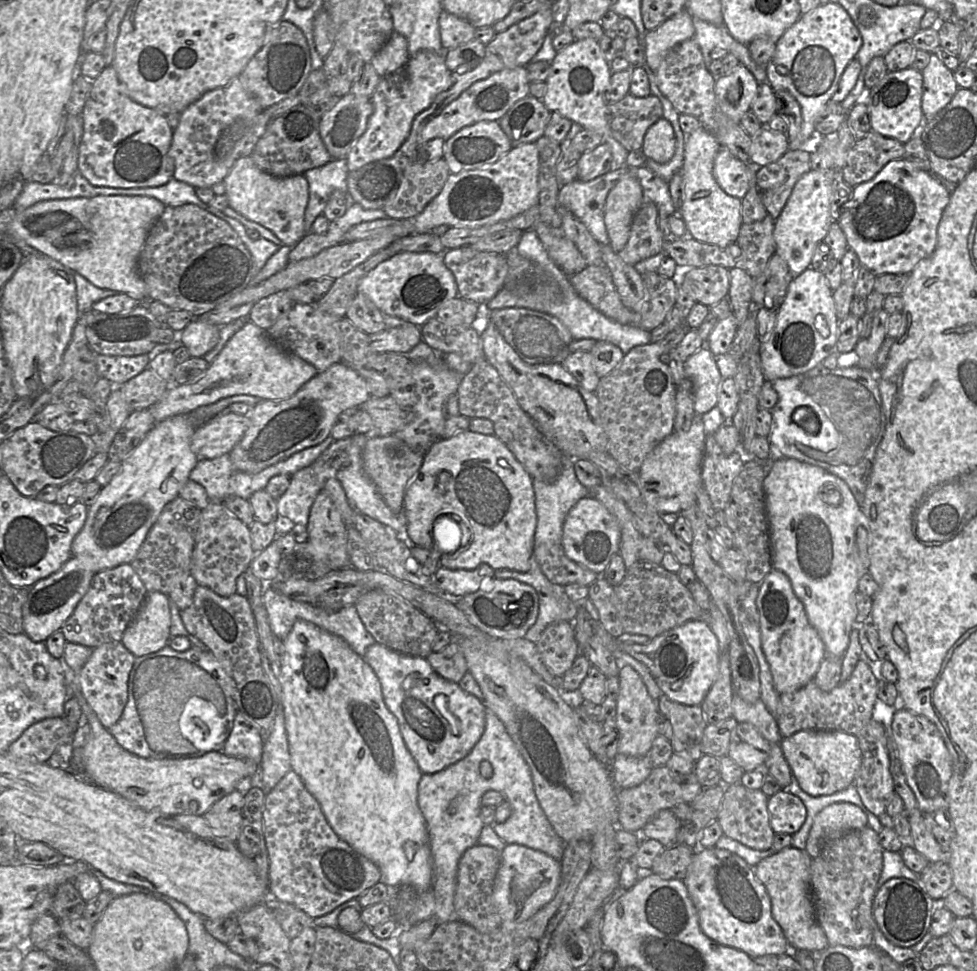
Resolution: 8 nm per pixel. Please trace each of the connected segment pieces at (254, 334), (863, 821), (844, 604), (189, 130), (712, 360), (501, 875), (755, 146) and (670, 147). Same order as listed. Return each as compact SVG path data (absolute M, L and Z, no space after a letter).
M247 320L226 342L219 354L209 364L204 375L187 384L173 384L165 394L149 410L155 422L162 421L179 414L189 414L195 409L215 403L216 401L234 395L251 395L260 400L282 400L291 397L301 386L317 374L316 368L300 357L280 349L273 343L265 330Z
M848 802L830 804L815 816L804 850L814 859L828 838L867 825L867 816L857 805Z
M795 458L774 460L763 485L773 569L789 578L827 654L843 657L856 621L858 582L867 573L856 543L862 509L843 479L820 466Z
M240 78L232 79L228 84L202 95L181 112L178 126L173 130L169 156L174 160L173 178L190 184L194 188L209 188L222 182L235 161L241 157L241 151L247 144L247 134L263 111L259 102L242 85Z
M704 346L685 361L684 368L686 378L693 384L695 412L703 415L718 403L719 386L723 377L716 356Z
M506 844L500 852L493 899L501 916L500 928L513 932L522 922L530 919L555 896L561 874L561 862L551 856L520 844Z
M767 125L750 137L750 159L754 166L763 167L776 162L789 149L787 135L770 130Z
M661 118L647 131L642 152L647 159L656 163L669 162L676 151L676 136L671 123Z

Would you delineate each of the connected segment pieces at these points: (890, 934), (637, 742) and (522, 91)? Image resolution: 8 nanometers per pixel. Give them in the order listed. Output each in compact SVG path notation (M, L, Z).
M895 877L887 880L876 891L872 912L879 929L891 943L911 948L929 931L935 902L925 892L920 882Z
M630 665L619 671L620 688L616 700L616 723L620 733L618 753L633 757L648 756L655 737L659 734L660 711L657 700L653 699L640 674Z
M520 66L513 69L504 69L486 79L479 80L466 89L456 100L452 101L436 117L431 119L423 128L418 145L434 139L444 141L462 128L480 121L498 121L519 100L530 95L530 82L527 77L527 67Z

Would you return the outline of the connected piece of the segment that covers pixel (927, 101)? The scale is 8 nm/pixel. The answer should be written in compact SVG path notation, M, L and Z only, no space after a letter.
M931 53L928 65L922 70L922 112L924 120L943 109L959 89L954 74L936 53Z

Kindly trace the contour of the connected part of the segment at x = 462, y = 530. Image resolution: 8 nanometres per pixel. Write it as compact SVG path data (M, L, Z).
M441 515L433 524L433 548L441 553L453 553L468 542L468 530L457 516Z

